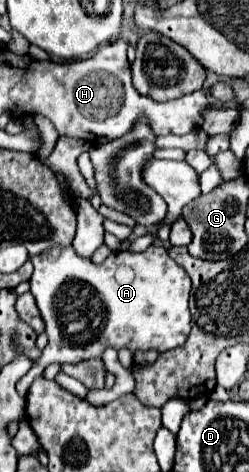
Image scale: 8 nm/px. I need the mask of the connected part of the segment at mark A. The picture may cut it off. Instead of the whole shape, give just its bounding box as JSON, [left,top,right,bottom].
[17,245,191,397]

